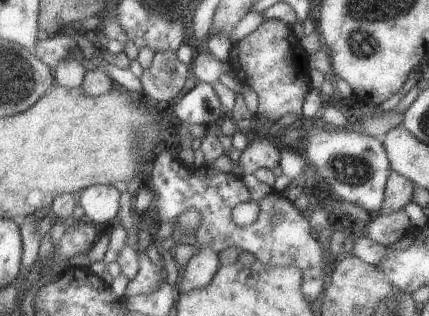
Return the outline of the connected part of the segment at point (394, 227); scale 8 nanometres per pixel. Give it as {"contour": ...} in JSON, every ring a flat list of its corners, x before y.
{"contour":[[403,209,384,214,381,217,372,219,366,224,366,236,372,238,376,244,388,246,395,243,404,236,404,233,411,226,411,220]]}

